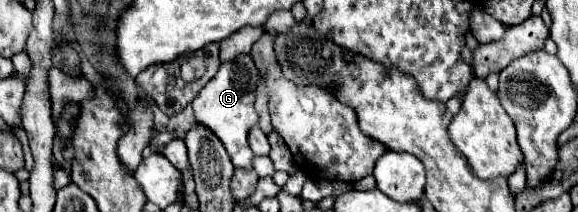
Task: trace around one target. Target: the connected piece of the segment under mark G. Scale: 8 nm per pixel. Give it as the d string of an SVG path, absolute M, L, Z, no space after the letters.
M246 53L232 61L222 63L218 73L202 87L202 91L192 101L196 121L208 125L208 129L220 137L232 159L232 165L242 169L252 169L252 159L254 159L254 153L248 143L248 133L252 127L258 125L258 111L254 109L258 79L260 79L258 67L254 65L252 55Z

